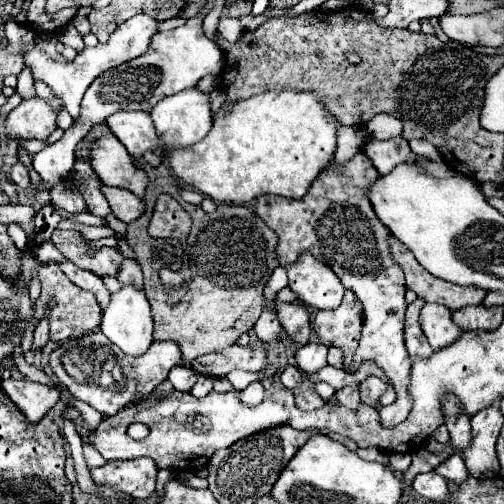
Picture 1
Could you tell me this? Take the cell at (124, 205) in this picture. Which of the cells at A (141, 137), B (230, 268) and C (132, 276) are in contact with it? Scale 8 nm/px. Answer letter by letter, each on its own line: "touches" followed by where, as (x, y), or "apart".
A: apart
B: touches (142, 214)
C: apart

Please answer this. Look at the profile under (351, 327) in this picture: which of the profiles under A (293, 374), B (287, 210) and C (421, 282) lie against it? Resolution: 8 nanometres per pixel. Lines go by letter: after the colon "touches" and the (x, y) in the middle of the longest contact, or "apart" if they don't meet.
A: apart
B: touches (361, 323)
C: apart

